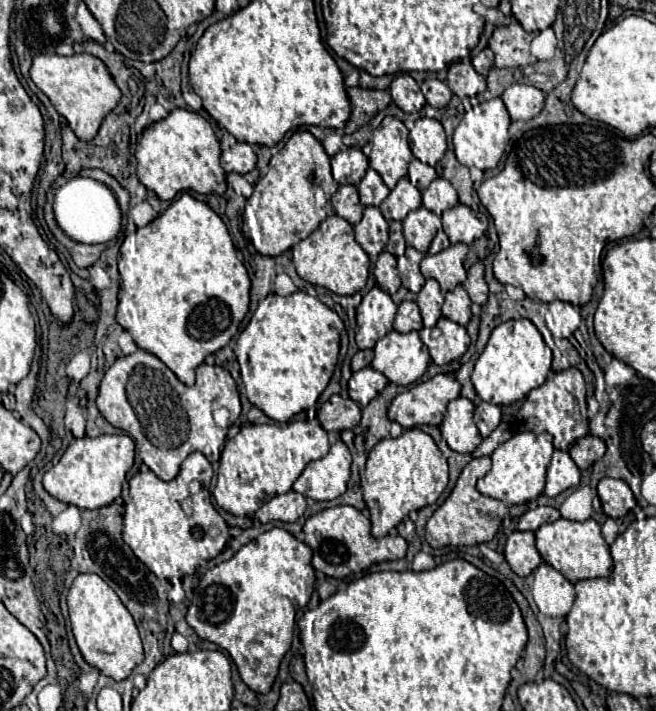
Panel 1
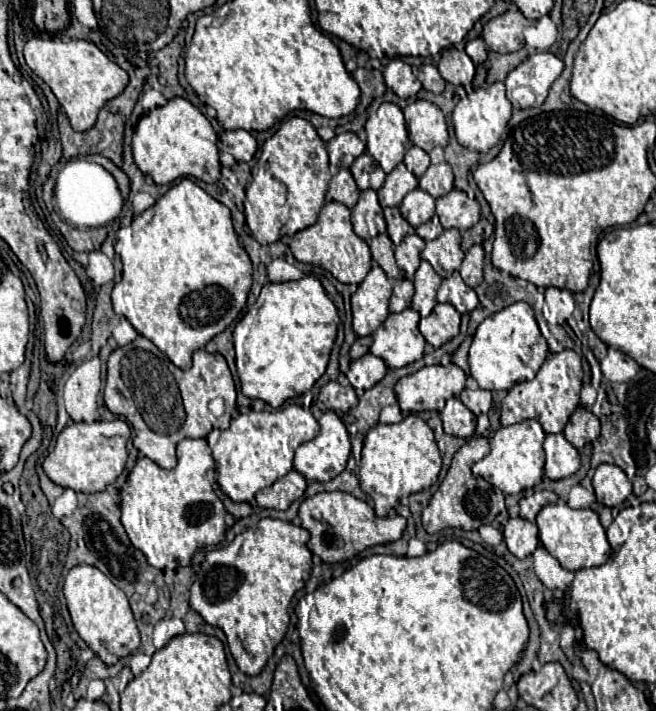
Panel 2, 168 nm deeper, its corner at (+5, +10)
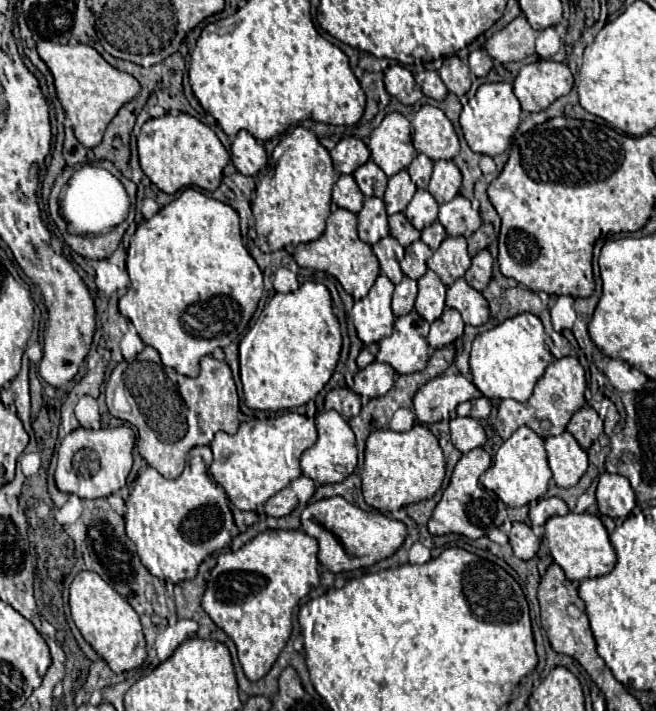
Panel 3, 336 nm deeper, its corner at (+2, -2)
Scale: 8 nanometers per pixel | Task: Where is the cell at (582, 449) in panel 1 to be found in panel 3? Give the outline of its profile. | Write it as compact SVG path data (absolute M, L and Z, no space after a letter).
M584 406L572 416L566 430L576 438L582 450L588 450L602 434L602 420L598 418L596 410L592 410L590 406Z

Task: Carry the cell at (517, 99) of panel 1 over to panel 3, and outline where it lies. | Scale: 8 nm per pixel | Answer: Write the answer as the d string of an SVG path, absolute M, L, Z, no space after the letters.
M538 60L522 66L512 86L524 112L542 112L556 98L570 92L574 86L574 76L568 64Z

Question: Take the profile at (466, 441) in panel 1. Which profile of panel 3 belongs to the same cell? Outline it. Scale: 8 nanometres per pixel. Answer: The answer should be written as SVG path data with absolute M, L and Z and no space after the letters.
M460 416L452 418L450 420L450 436L452 436L452 444L460 452L470 452L486 442L484 428L474 418L460 418Z

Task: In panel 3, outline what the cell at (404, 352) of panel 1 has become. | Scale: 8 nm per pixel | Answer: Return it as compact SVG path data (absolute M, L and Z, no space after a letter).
M414 310L406 316L398 316L392 336L380 340L376 360L390 364L398 374L412 374L426 368L428 344L424 324L428 322Z

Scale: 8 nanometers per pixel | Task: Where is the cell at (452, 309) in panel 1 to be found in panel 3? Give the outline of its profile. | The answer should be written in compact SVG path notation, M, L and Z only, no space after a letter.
M458 278L448 288L446 306L458 310L462 314L464 324L470 324L470 326L480 326L490 316L490 310L488 310L488 304L486 304L484 296L478 290L470 288L464 278Z

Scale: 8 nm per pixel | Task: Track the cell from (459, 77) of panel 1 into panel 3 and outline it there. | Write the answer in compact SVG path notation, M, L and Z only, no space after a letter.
M448 56L442 64L442 68L438 70L442 82L446 84L446 88L456 94L456 96L464 96L470 90L472 84L472 74L470 68L464 60L460 60L458 56Z

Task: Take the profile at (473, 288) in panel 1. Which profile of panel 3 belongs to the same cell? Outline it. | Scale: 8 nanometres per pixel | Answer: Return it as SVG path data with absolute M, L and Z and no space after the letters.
M482 250L472 258L472 266L464 274L464 278L472 288L482 292L488 286L490 276L492 276L492 256L488 250Z

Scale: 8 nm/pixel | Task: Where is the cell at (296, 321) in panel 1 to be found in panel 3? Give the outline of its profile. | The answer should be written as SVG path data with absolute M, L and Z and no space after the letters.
M304 282L296 292L274 294L266 302L256 324L248 330L248 334L239 343L239 368L244 388L244 404L252 410L278 412L310 402L334 374L340 348L342 348L340 322L332 312L332 298L324 284Z

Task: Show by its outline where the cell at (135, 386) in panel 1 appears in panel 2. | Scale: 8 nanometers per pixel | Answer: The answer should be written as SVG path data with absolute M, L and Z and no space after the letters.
M137 336L127 348L117 348L107 360L107 380L103 388L103 398L107 408L123 416L135 430L135 448L151 458L161 468L175 468L175 446L183 438L205 438L213 430L213 414L207 404L213 398L223 398L227 410L221 416L225 424L231 420L235 408L237 391L233 376L225 358L215 352L197 350L193 356L193 366L181 370L147 338Z

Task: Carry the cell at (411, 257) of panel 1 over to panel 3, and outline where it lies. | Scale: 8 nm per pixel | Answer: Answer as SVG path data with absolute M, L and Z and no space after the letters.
M418 240L410 244L410 248L406 248L406 256L400 262L400 268L408 278L418 280L426 272L426 260L430 256L432 256L432 250L426 244L422 244L422 240Z

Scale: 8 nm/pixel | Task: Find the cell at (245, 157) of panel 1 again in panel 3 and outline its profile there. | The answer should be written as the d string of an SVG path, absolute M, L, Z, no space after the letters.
M246 130L238 132L238 136L232 142L232 164L236 170L244 176L254 176L266 166L266 150L254 136L250 136Z

